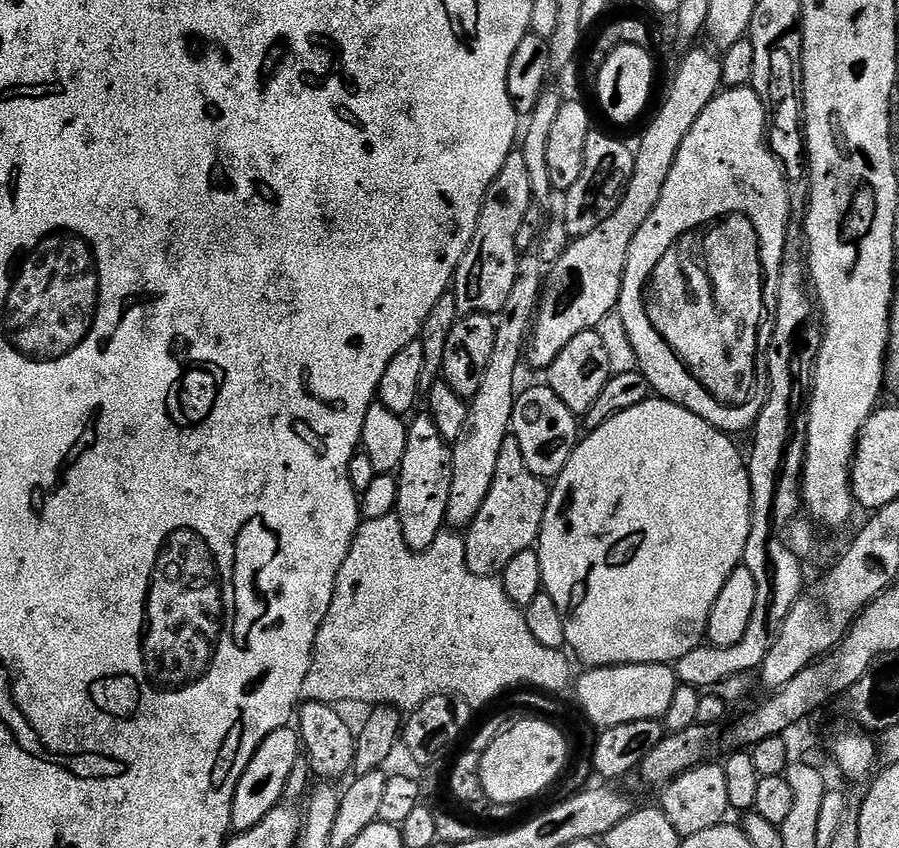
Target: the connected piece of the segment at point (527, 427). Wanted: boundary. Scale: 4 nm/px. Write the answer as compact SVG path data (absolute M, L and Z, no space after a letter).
M547 386L528 388L525 392L523 389L517 395L510 432L516 437L518 446L522 446L522 458L526 458L530 474L545 482L555 481L562 474L582 436L577 413L569 410L566 402L562 402L562 398L558 398L558 394L554 394L554 390Z

